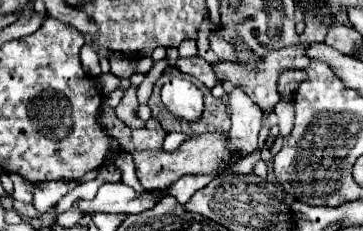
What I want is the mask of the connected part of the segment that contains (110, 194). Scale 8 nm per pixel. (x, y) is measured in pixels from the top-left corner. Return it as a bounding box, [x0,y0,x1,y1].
[77,184,164,214]

